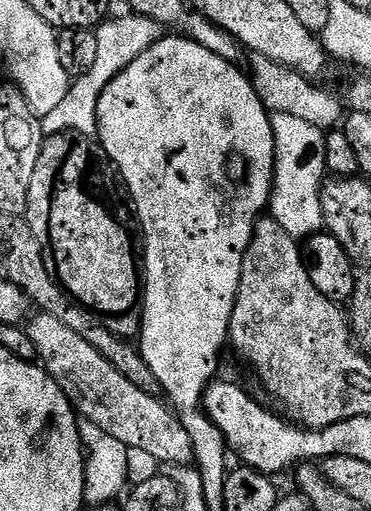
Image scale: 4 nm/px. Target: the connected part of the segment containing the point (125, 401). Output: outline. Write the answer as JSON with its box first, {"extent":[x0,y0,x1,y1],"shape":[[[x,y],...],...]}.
{"extent":[25,311,194,466],"shape":[[[42,311],[36,312],[26,322],[25,328],[29,339],[33,339],[38,364],[46,369],[57,387],[61,387],[82,420],[97,423],[101,431],[125,443],[129,451],[144,453],[159,461],[160,466],[190,466],[194,462],[189,431],[185,431],[178,416],[162,400],[159,402],[156,394],[133,387],[133,383],[129,383],[129,379],[125,379],[125,375],[121,375],[121,371],[117,371],[117,367],[113,367],[113,363],[109,363],[101,351],[89,347],[89,343],[85,343],[77,331],[72,331],[61,323],[61,319],[53,319],[53,315]]]}

